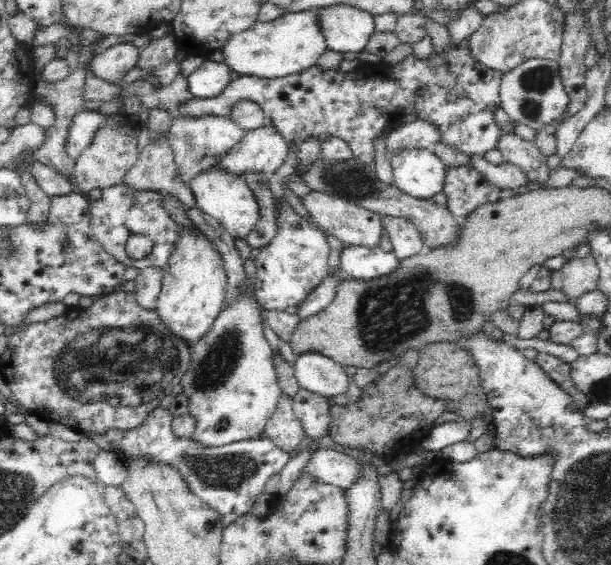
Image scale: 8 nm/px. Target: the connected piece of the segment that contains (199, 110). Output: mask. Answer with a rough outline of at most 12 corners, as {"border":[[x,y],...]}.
{"border":[[469,39],[427,60],[239,76],[178,116],[259,105],[287,144],[373,140],[421,119],[495,149],[501,72]]}

